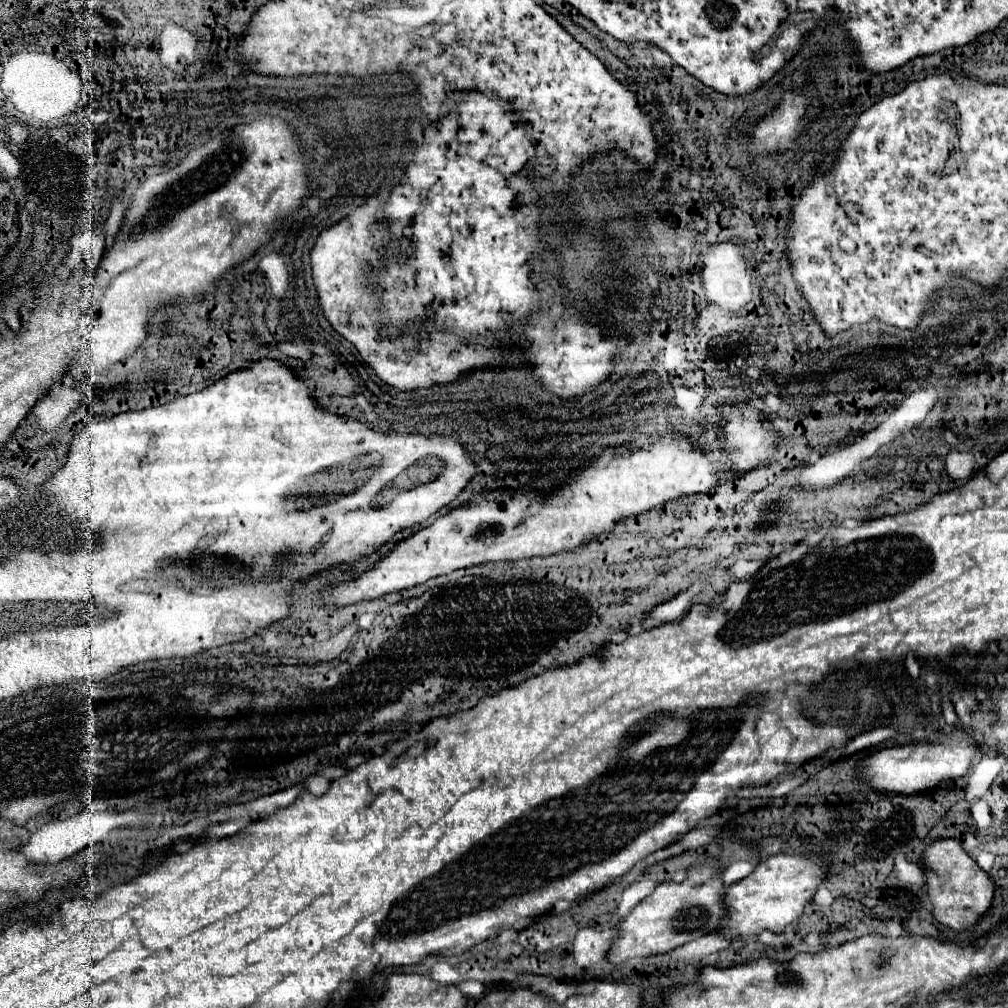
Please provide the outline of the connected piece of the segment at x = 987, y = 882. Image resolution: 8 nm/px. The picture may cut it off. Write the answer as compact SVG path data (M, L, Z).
M946 837L946 839L932 841L924 849L918 865L924 871L924 877L926 877L924 887L926 887L928 899L934 907L932 915L938 923L960 931L960 929L974 925L978 921L978 917L988 911L988 907L992 903L992 895L994 895L994 883L992 883L990 875L986 871L982 871L974 863L974 859L962 849L958 839Z

